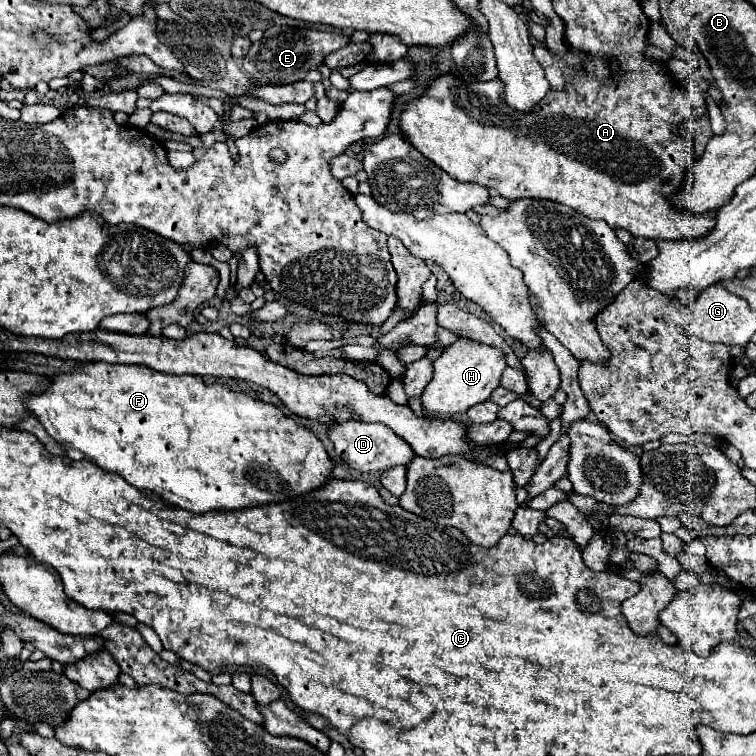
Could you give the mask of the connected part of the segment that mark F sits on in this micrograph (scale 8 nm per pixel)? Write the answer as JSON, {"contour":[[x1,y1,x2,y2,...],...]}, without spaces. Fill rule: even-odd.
{"contour":[[87,363,81,367,71,369,69,373,57,373,51,377,49,387,33,397,27,397,25,403,29,405,29,411,41,421,45,431,63,447,73,447,83,451,93,463,97,463,105,471,119,473,127,483,131,483,137,489,147,489,157,493,163,501,171,505,179,505,181,509,187,509,191,513,207,513,207,511,235,511,235,509,245,509,251,505,269,505,269,503,279,503,295,495,303,495,307,491,317,489,331,477,333,461,323,449,323,443,305,427,301,427,295,419,283,415,275,405,263,403,257,399,251,399,243,393,231,391,227,385,205,385,201,377,191,377,191,375,171,375,171,373,159,373,153,369,147,369,143,365,111,365,111,363]]}

